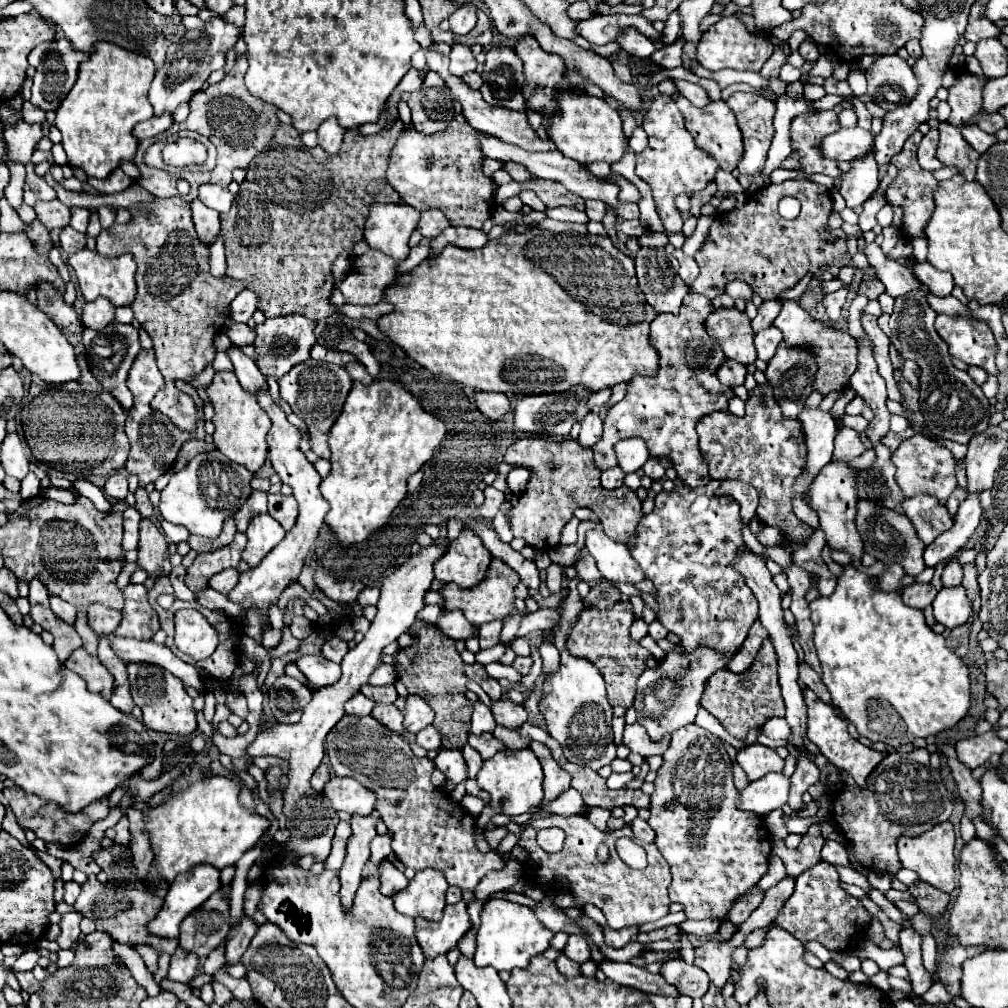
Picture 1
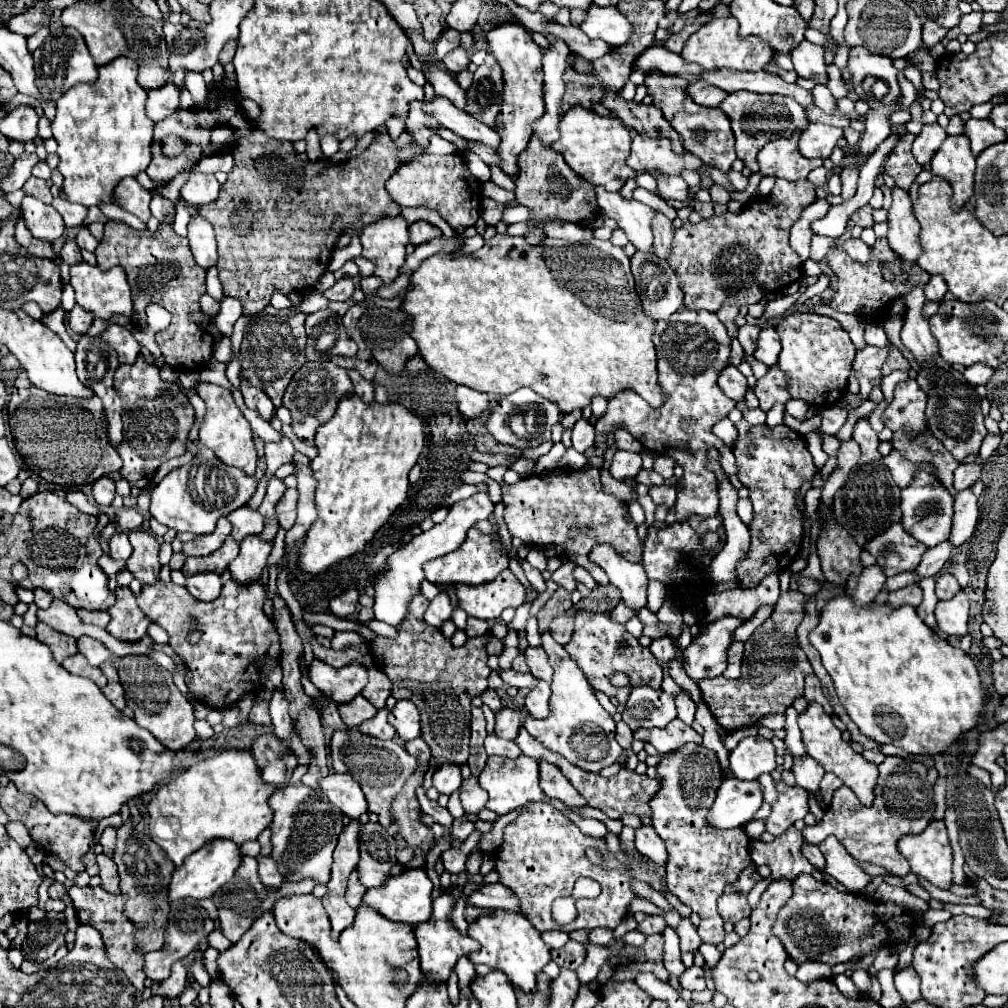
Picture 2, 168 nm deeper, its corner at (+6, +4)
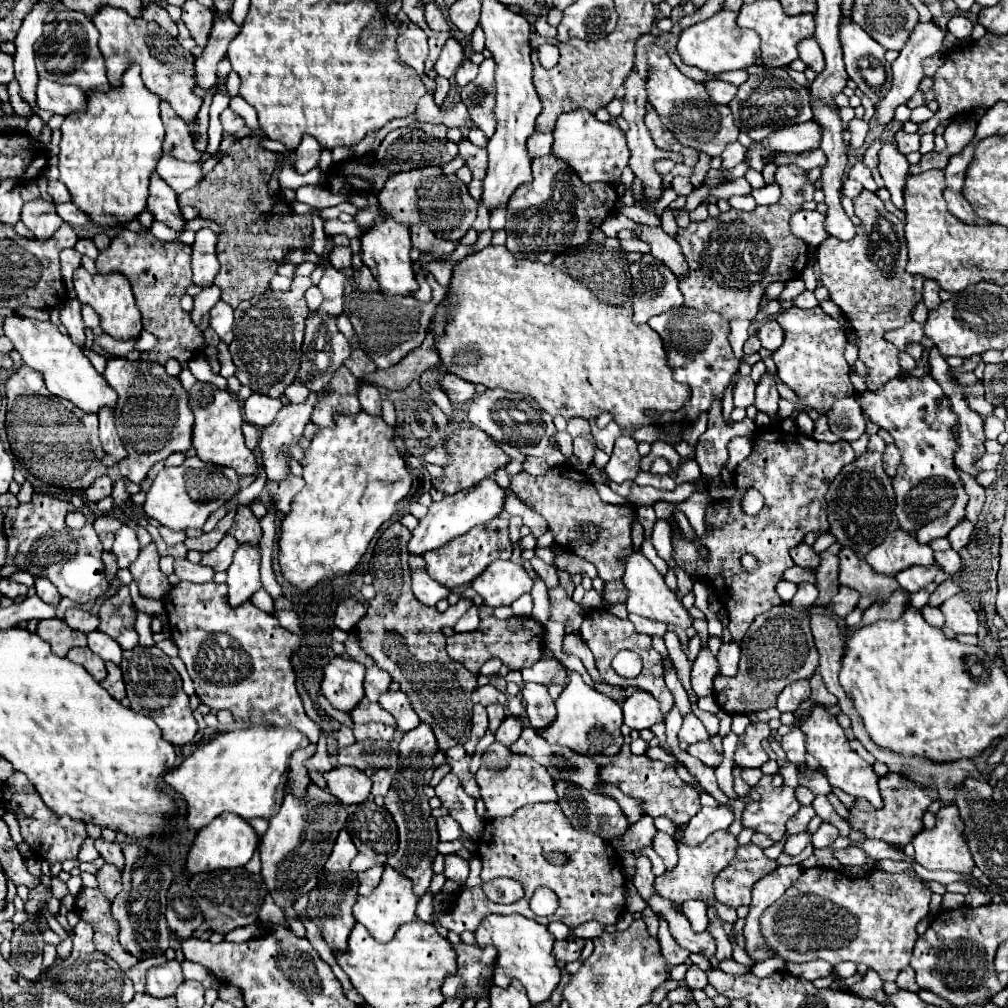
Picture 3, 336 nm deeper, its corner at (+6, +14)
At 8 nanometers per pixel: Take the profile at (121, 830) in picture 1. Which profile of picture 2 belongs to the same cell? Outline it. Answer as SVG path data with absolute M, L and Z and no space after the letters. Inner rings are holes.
M108 826L108 828L102 832L100 844L104 846L104 854L106 854L106 856L112 856L114 846L116 846L116 830L114 830L112 826Z

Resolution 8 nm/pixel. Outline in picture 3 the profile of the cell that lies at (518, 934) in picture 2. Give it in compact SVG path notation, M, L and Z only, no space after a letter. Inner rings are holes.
M490 914L478 926L474 936L478 940L478 946L496 946L498 948L498 962L496 962L494 982L500 988L508 988L512 978L516 978L526 988L526 992L532 1000L532 1006L540 1006L540 1004L550 1000L552 992L560 984L560 968L558 968L556 958L552 954L554 936L548 932L546 926L538 924L536 920L524 918L520 914L512 914L512 916Z

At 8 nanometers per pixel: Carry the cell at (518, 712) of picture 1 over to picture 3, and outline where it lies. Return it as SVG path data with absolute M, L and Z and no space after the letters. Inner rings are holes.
M506 716L506 720L500 724L498 732L496 732L496 740L500 744L504 744L506 748L512 746L512 742L516 742L520 738L522 732L522 722L516 716Z

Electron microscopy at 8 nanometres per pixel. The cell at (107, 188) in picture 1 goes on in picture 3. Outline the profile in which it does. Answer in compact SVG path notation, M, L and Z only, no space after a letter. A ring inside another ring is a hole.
M154 172L150 178L150 198L148 198L148 210L154 212L158 222L164 222L176 232L182 232L186 226L186 220L182 216L178 194L166 184L160 182L160 176Z

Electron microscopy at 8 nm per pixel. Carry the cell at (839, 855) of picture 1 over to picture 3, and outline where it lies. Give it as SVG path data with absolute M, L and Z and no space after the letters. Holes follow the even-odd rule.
M822 824L812 836L812 844L814 844L814 848L828 848L828 846L832 846L832 842L836 838L838 838L838 830L830 824Z

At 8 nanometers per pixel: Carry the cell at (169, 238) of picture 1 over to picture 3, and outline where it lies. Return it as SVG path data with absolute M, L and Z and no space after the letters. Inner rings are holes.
M122 230L116 234L112 244L102 250L96 258L96 268L100 274L120 272L130 280L136 306L142 312L144 330L154 334L158 344L148 352L148 360L156 364L166 364L170 358L180 360L182 364L196 356L204 342L204 334L192 324L190 314L180 308L180 296L186 294L186 286L192 284L190 268L190 248L176 244L160 244L150 232L136 234Z

